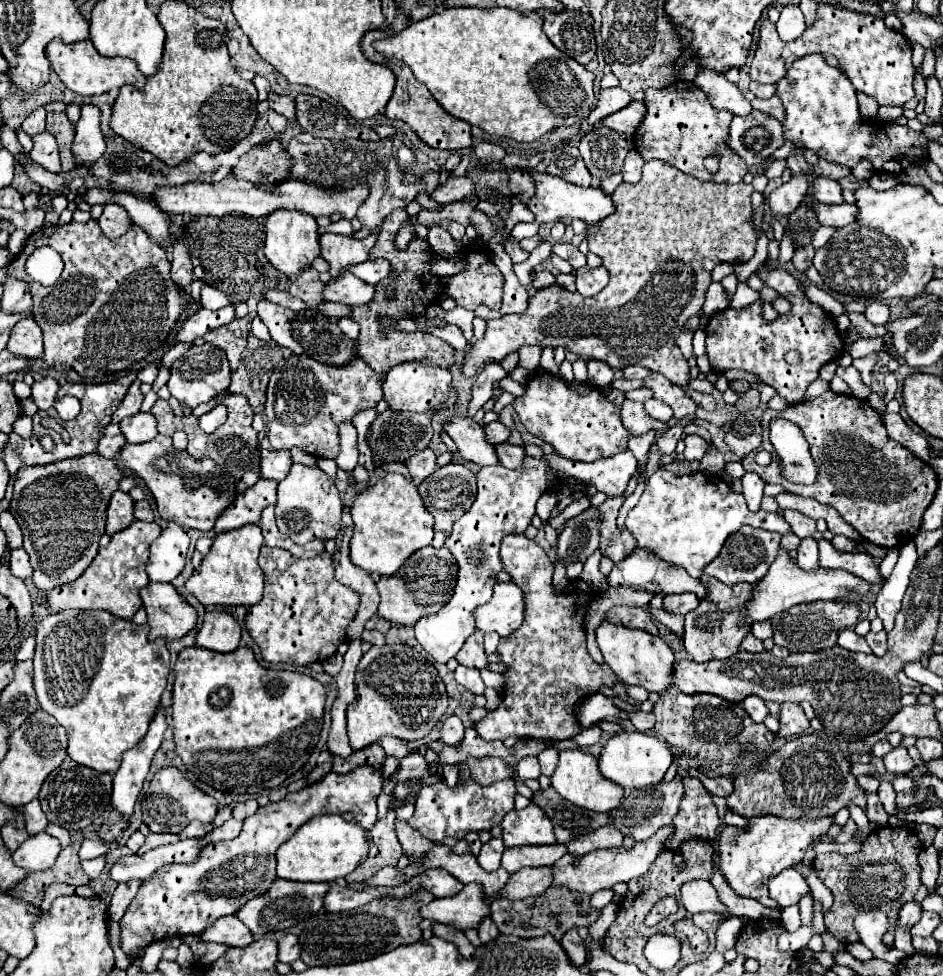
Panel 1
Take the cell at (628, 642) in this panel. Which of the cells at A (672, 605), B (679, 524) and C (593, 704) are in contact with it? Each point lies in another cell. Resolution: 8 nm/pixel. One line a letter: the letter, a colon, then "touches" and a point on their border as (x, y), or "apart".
A: apart
B: apart
C: apart

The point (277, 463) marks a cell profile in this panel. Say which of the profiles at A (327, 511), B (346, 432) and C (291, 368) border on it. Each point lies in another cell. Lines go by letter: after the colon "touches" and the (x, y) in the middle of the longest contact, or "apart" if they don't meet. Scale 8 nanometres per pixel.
A: touches (287, 473)
B: apart
C: touches (281, 449)

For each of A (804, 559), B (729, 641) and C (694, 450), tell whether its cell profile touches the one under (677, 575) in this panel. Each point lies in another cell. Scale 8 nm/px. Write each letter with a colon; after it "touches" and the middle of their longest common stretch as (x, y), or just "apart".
A: apart
B: touches (704, 587)
C: apart

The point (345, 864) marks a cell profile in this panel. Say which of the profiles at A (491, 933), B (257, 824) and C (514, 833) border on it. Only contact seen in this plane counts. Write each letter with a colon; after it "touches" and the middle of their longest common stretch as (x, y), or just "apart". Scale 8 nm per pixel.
A: apart
B: touches (295, 832)
C: apart

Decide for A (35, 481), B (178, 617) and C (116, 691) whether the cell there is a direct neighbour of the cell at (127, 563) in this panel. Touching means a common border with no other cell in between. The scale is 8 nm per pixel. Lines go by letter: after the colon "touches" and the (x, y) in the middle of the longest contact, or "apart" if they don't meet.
A: touches (76, 578)
B: touches (139, 593)
C: touches (105, 610)

